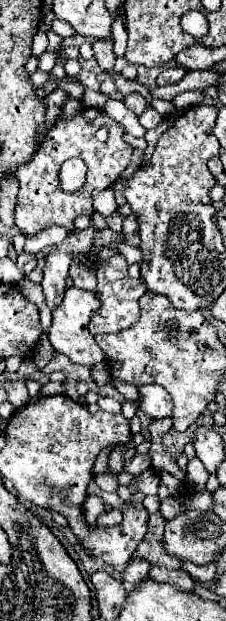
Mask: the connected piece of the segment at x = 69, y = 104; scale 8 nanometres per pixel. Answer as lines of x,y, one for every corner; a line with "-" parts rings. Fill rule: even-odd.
68,97
66,99
66,103
62,105
62,113
60,113
60,119
62,117
72,117
74,113
78,113
78,109
84,109
84,103
82,101
78,101
78,99
74,99
74,97

